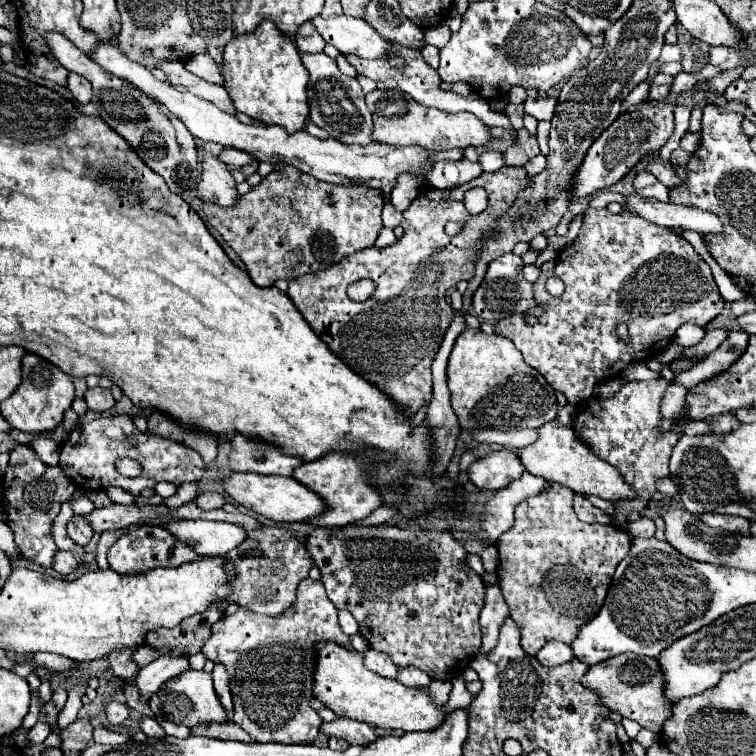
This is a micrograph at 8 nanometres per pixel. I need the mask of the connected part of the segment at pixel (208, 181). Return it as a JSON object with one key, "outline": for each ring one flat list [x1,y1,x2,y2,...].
{"outline":[[205,154,203,160,203,172,201,172,201,182,197,186,197,196,203,202,213,202,225,208,235,206,239,200,237,184,231,172,227,170,227,166,223,166,223,162,219,162,211,154]]}

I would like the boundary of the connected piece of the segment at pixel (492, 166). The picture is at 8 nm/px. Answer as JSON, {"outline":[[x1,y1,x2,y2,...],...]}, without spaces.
{"outline":[[485,150,481,156,479,156,479,164,483,168,483,172,495,172,499,170,505,162,503,162,503,154,497,152,497,150]]}

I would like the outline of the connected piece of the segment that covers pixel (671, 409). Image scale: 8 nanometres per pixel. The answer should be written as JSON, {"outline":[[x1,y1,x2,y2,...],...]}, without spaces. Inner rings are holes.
{"outline":[[669,384,661,398,661,416,667,420,677,420,683,416,685,408,685,388,679,384]]}

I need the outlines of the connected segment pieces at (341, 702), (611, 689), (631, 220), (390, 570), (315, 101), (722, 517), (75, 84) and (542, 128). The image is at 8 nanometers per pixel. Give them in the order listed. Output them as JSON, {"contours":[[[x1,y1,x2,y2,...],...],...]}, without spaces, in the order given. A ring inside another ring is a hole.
{"contours":[[[317,642,317,666,313,696,321,700,337,716,347,716,351,720,365,722,369,726,397,728,403,732,423,732,435,730,445,712,435,706,429,698,429,690,409,690,397,680,387,680,363,666,363,652,349,650,335,642]],[[631,652,617,654,613,658,607,658,607,662,589,666,581,682,585,688,593,690,599,696,599,702,611,712,619,712,623,718,635,720,647,730,661,732,663,722,671,716,671,706,667,706,667,700,663,698,663,674,655,658]],[[607,208,585,210,585,220,575,242,563,248,557,256,555,268,551,272,543,272,535,282,535,298,539,300,539,306,531,310,531,316,537,318,535,324,527,324,525,316,515,314,499,320,495,334,509,338,523,354,523,360,535,368,557,392,563,392,569,404,579,404,591,398,597,384,617,378,631,362,659,356,673,342,673,334,681,324,693,322,697,326,705,326,717,318,725,306,725,300,721,298,711,276,711,268,683,236,675,234,671,228,643,222,643,218,627,214,627,210,615,216],[551,276,565,282,565,292,559,298,549,296,545,290,545,282],[617,324,627,326,627,342,617,336]],[[349,524,337,532,331,528,315,528,305,538,305,546,321,572,321,580,331,602,339,610,349,610,359,622,359,634,369,642,369,646,389,654,399,668,415,666,431,680,455,680,479,652,479,612,485,604,485,584,479,574,467,568,467,552,451,534,413,532,389,524]],[[325,52,317,54,301,54,301,60,305,68,309,70,309,84,307,84,307,100,311,108,311,120,329,132,329,136,337,138,345,144,367,144,373,142,371,138,371,112,365,104,363,90,359,82,351,76,345,76,333,58,329,58]],[[701,514,701,520,713,528,721,528,727,532,737,532,737,534,751,534,749,520,741,516,729,516,729,514]],[[69,74,69,82,67,82,67,88,71,90,71,94,75,96,75,100,79,104,87,104,91,100,91,84,79,76,79,74]],[[539,122,539,128,537,128,537,136,539,136,539,146,541,146,541,152,543,152,543,154,547,154,549,128,551,128,551,122]]]}

